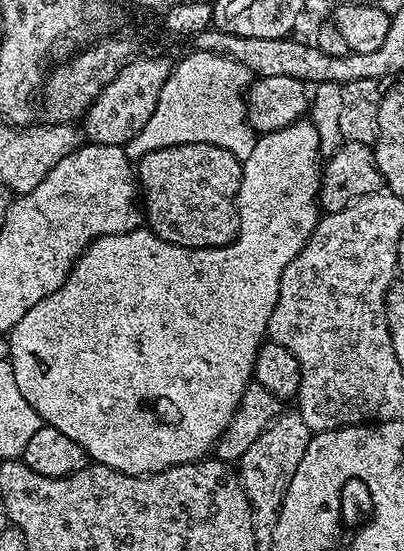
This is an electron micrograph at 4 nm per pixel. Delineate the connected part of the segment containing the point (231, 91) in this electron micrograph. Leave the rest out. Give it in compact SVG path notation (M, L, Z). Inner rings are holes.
M191 50L187 59L173 64L168 81L162 86L160 101L148 125L127 143L131 160L143 159L156 149L189 143L207 143L228 149L245 161L252 154L256 132L246 113L246 97L252 82L251 71L228 56Z

